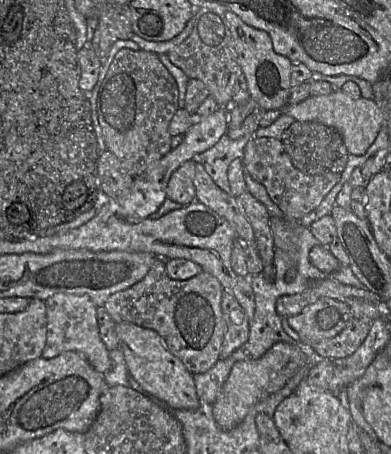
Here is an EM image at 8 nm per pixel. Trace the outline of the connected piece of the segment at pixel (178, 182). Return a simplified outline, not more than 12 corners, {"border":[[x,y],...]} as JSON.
{"border":[[196,161],[175,170],[167,198],[182,206],[196,200]]}

